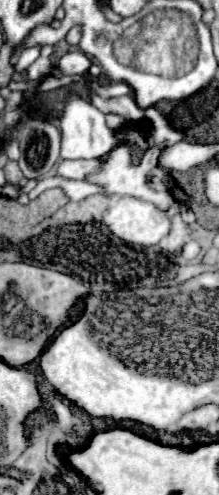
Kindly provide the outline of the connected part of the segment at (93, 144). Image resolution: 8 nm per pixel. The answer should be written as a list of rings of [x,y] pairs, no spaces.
[[[70,94],[66,104],[64,104],[64,110],[62,110],[62,116],[60,116],[60,124],[62,124],[62,158],[68,158],[68,160],[90,160],[90,158],[104,158],[112,148],[116,148],[120,142],[130,142],[130,144],[136,144],[140,146],[142,150],[150,148],[154,142],[152,138],[144,138],[142,134],[138,134],[136,130],[122,130],[122,132],[116,132],[116,130],[110,130],[106,126],[106,120],[104,120],[104,114],[94,108],[90,102],[82,100],[78,94]]]

